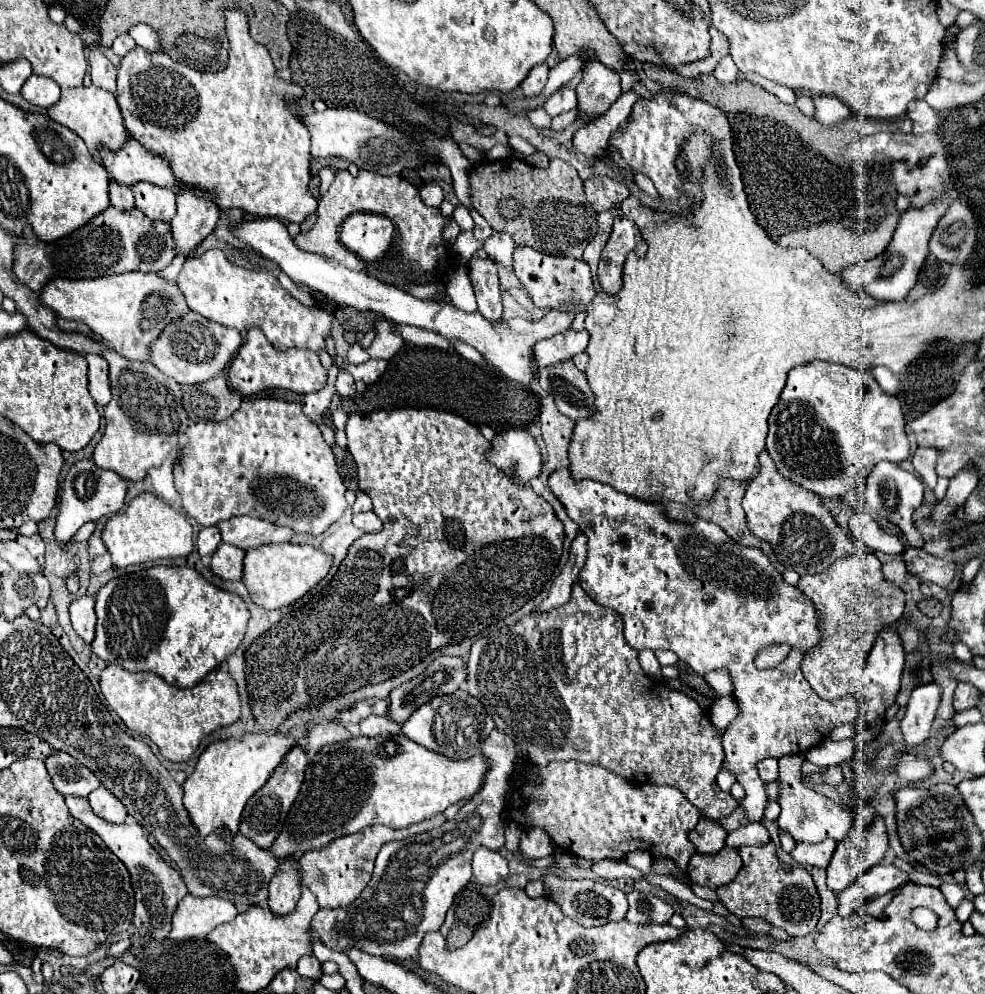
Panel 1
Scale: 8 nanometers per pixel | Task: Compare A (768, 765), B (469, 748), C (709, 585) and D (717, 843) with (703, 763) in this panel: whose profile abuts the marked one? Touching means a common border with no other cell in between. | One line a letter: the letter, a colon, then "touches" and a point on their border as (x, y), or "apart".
A: apart
B: touches (483, 705)
C: touches (612, 610)
D: touches (710, 819)

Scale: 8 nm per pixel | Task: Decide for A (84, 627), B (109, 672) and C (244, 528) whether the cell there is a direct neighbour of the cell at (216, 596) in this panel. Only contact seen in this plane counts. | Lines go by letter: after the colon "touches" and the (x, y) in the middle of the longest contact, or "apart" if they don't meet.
A: touches (96, 619)
B: touches (161, 676)
C: apart

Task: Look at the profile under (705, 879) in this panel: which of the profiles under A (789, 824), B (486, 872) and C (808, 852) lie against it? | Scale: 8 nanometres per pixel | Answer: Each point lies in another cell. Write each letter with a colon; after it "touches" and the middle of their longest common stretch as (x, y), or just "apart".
A: apart
B: apart
C: apart

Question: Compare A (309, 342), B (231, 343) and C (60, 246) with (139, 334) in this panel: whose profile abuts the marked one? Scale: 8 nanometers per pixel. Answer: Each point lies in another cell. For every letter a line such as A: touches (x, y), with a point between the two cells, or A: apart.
A: touches (183, 294)
B: touches (164, 330)
C: touches (97, 277)

